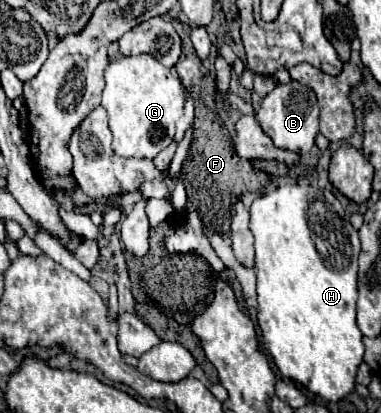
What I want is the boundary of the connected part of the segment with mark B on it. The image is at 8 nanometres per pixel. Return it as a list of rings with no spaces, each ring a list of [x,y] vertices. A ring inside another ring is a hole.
[[[290,81],[288,85],[276,85],[262,101],[256,111],[256,121],[262,131],[274,141],[276,147],[288,149],[294,153],[308,153],[314,147],[314,137],[318,135],[318,101],[312,89],[300,85],[298,81]]]

